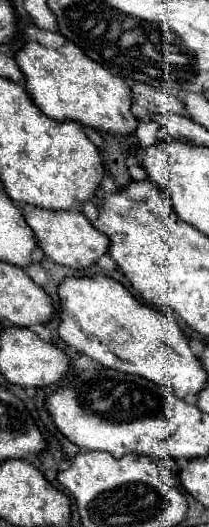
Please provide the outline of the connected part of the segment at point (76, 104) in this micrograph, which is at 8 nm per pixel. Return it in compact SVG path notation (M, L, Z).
M35 25L25 29L25 47L17 53L17 65L21 67L27 93L37 107L51 119L73 119L83 127L97 129L109 135L131 135L137 129L137 119L131 113L131 87L119 77L111 75L101 63L89 59L75 43L63 39L59 33L49 33Z

